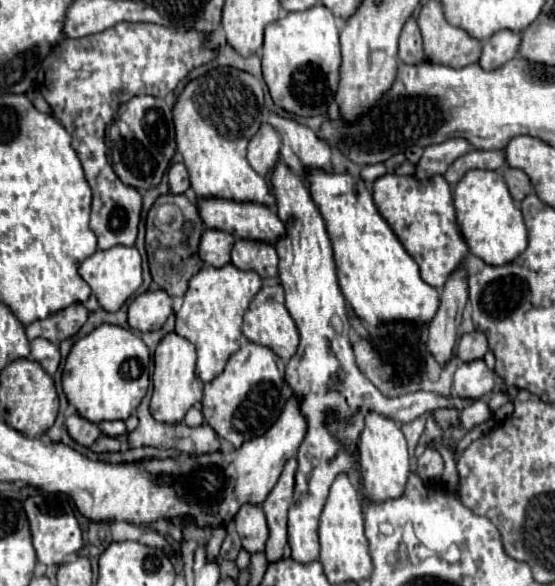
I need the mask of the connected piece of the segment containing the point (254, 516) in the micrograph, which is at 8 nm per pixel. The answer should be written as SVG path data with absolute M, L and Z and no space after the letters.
M244 504L234 516L234 522L236 522L236 532L242 538L244 550L248 550L250 554L264 552L268 540L268 526L262 508L256 504Z

